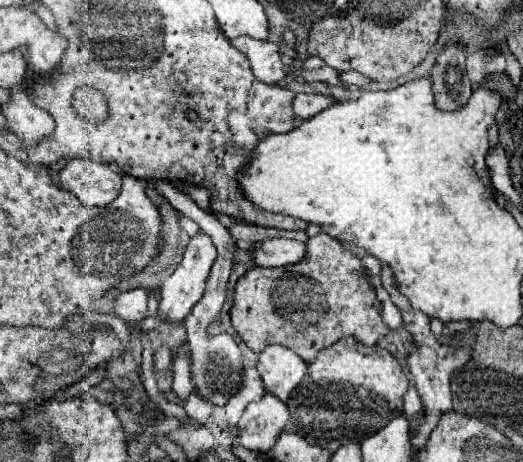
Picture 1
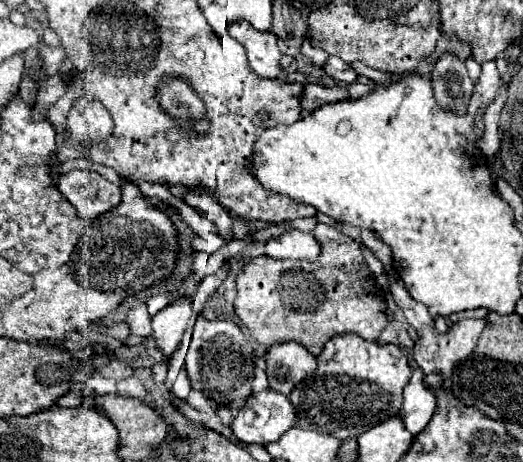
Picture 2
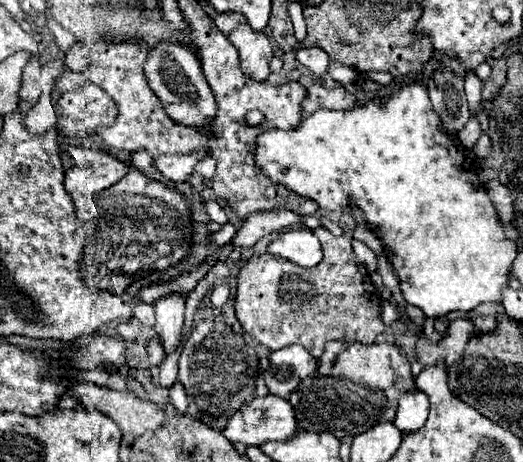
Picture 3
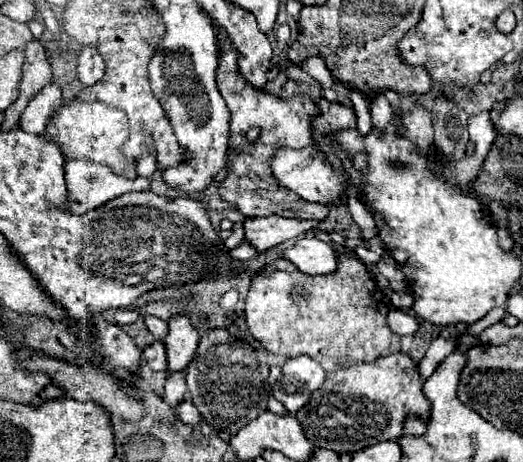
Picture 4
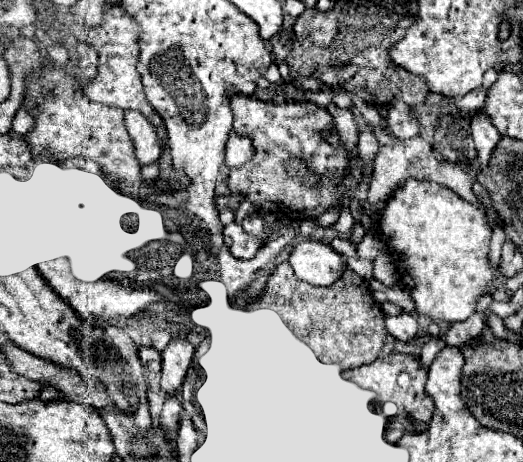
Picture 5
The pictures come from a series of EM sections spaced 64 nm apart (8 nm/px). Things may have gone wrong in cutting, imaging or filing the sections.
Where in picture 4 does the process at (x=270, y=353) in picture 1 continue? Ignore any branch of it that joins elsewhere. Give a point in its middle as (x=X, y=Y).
(x=298, y=378)

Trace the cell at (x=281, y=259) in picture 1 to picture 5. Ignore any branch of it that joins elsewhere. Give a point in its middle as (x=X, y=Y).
(x=315, y=264)

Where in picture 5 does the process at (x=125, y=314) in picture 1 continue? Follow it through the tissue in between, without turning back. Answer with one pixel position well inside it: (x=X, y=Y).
(x=161, y=338)

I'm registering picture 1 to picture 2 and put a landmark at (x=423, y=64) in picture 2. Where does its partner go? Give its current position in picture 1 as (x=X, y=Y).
(x=422, y=74)

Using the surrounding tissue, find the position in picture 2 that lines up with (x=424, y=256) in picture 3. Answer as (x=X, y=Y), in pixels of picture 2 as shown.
(x=428, y=256)

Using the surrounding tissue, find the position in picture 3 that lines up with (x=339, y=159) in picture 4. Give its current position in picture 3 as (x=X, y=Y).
(x=335, y=146)

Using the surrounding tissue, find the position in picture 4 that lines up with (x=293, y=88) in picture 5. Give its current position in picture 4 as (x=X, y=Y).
(x=293, y=84)

